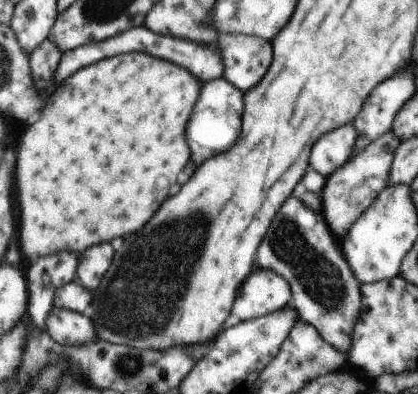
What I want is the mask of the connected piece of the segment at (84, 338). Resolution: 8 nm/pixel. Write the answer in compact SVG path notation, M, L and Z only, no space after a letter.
M54 307L52 314L45 321L46 333L59 345L85 345L97 340L95 324L89 317L77 311Z

